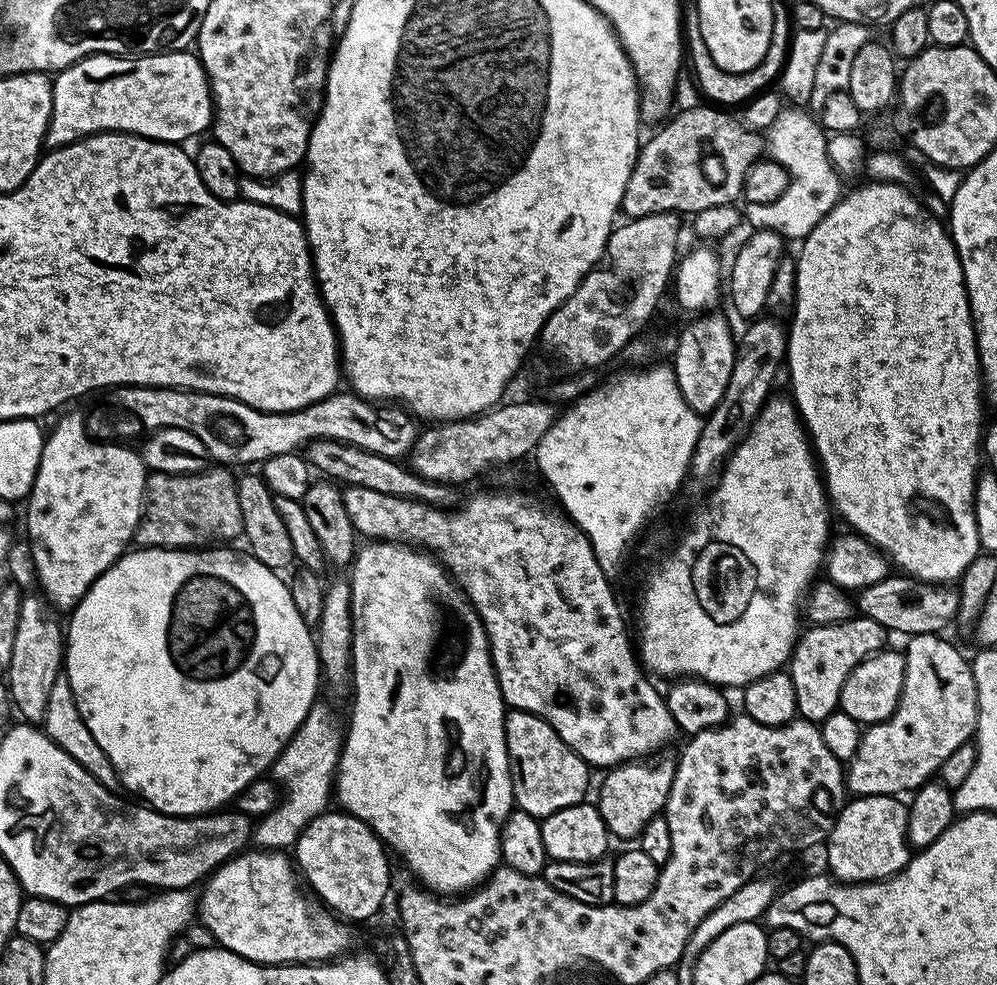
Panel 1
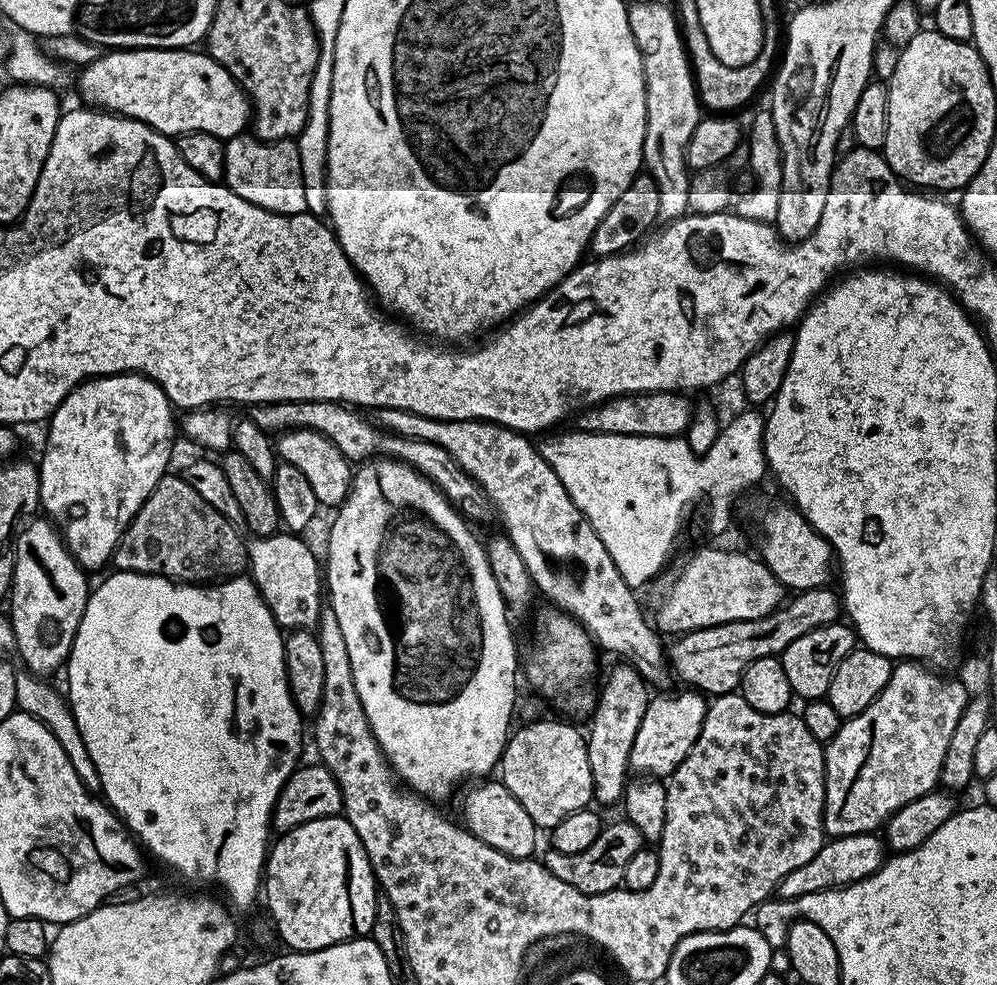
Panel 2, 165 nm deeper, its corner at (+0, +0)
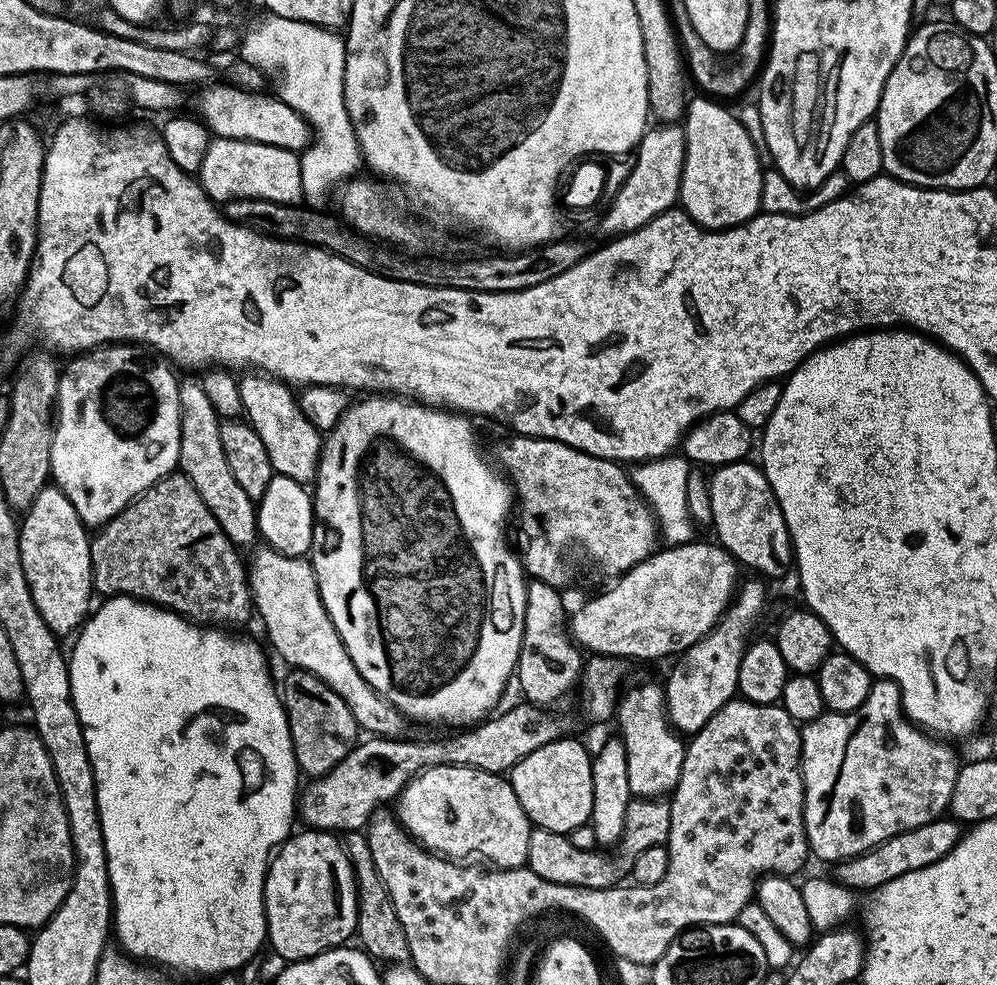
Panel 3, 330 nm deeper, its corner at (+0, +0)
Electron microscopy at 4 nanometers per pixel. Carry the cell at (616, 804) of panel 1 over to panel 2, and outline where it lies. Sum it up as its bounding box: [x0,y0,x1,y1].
[629,690,709,778]

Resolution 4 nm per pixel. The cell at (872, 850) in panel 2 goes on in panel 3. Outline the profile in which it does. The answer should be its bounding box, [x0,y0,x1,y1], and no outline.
[835,818,962,894]

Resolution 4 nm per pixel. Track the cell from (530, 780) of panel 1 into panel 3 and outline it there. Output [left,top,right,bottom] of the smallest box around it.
[512,738,594,834]

